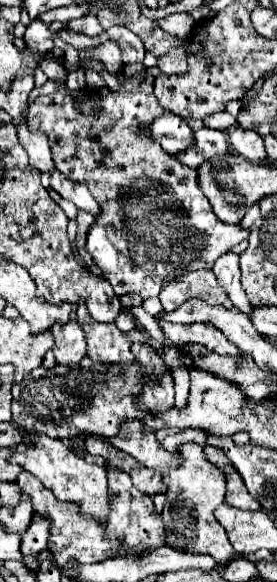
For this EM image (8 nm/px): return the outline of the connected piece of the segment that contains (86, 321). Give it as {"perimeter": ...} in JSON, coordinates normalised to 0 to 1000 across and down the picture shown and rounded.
{"perimeter":[[[300,519],[278,522],[278,553],[292,557],[314,584],[314,612],[357,625],[451,625],[466,629],[487,615],[473,608],[480,588],[523,588],[516,570],[444,574],[415,557],[357,557],[314,536]]]}

